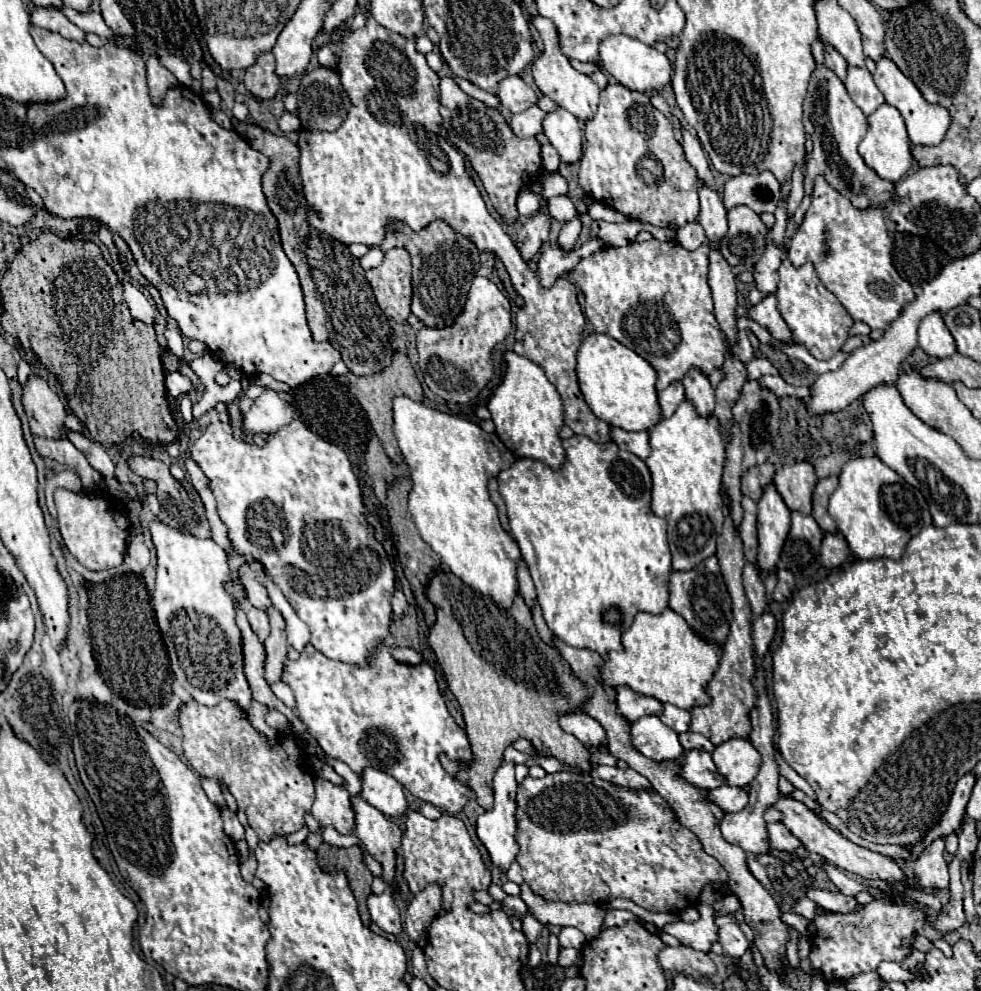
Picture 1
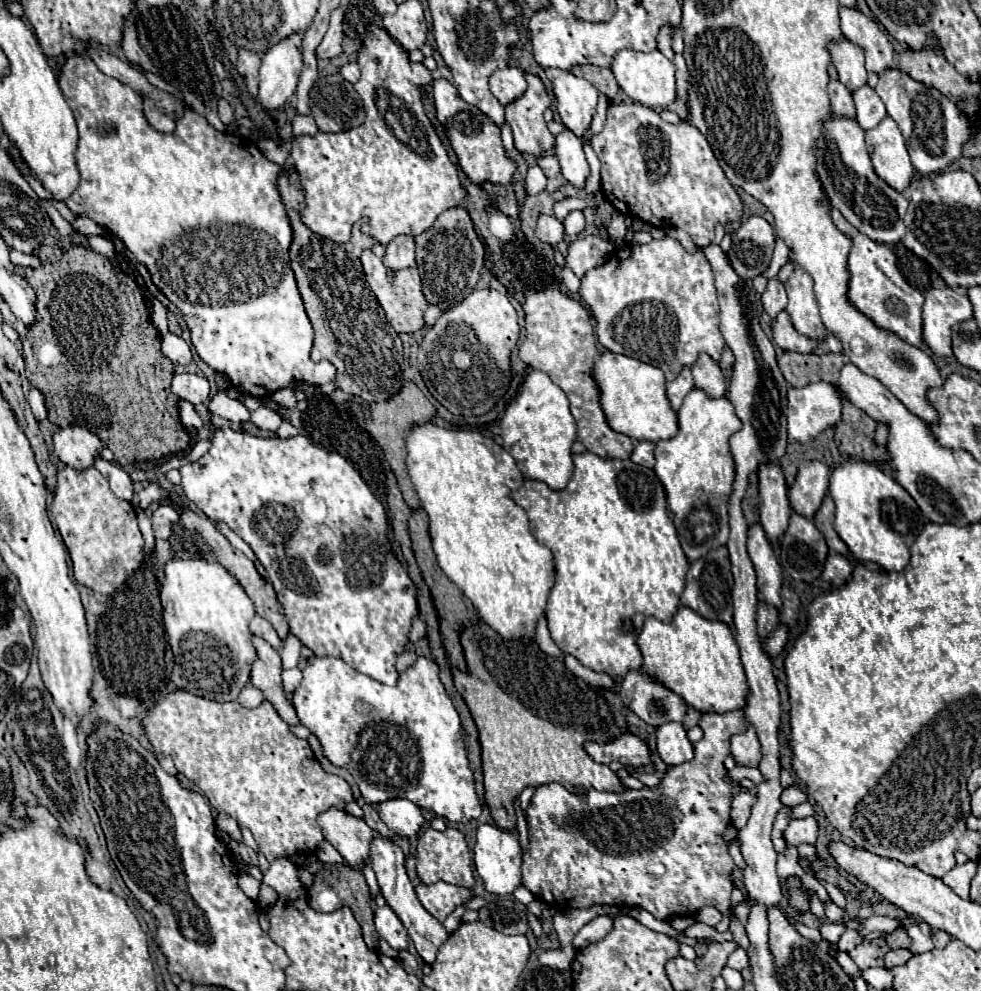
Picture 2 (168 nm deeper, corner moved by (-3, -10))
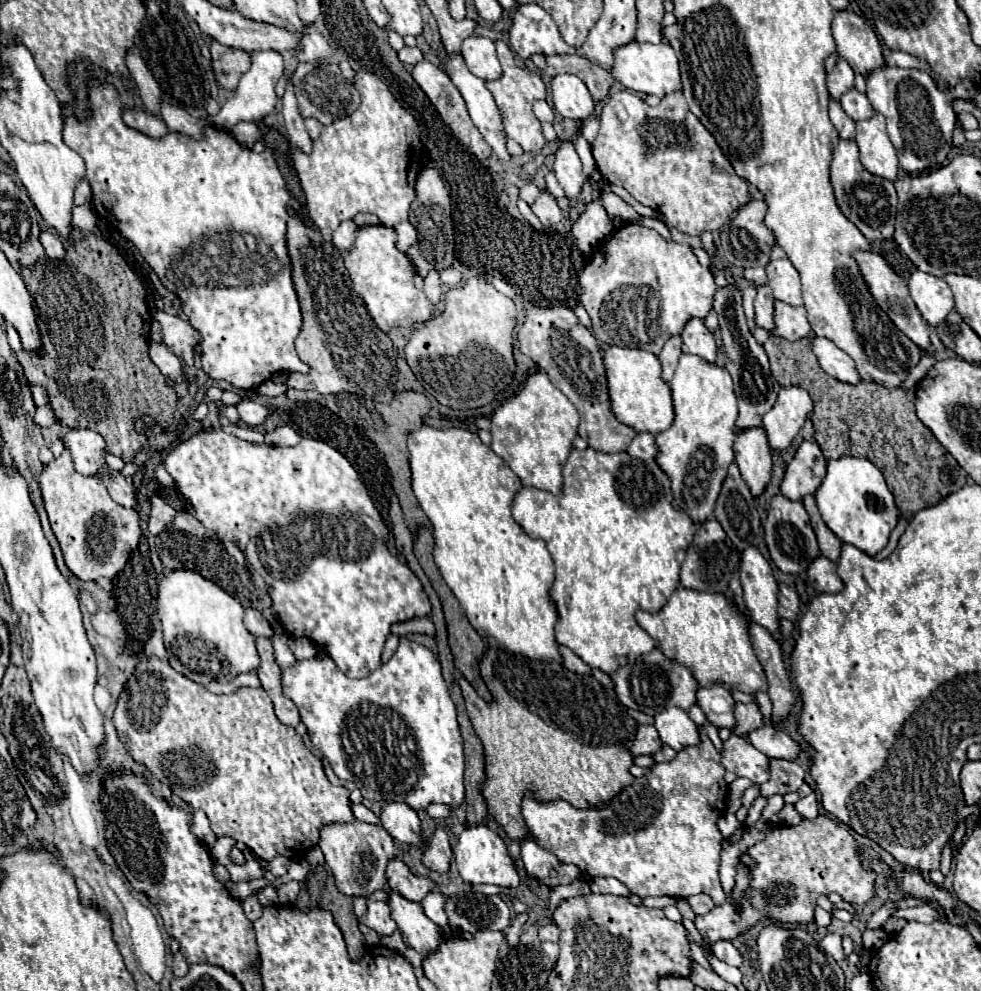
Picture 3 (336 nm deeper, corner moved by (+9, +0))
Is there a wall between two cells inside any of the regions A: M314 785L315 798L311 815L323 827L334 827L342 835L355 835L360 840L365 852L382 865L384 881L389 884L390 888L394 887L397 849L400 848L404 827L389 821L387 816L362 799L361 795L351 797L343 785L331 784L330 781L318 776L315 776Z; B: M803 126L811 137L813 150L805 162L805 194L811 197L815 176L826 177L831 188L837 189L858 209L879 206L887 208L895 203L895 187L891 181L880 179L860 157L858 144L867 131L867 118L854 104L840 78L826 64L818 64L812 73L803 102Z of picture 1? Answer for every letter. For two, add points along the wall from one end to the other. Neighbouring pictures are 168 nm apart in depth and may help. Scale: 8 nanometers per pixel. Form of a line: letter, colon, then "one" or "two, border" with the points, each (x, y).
A: two, border (351, 797), (351, 808), (354, 813), (353, 833)
B: one

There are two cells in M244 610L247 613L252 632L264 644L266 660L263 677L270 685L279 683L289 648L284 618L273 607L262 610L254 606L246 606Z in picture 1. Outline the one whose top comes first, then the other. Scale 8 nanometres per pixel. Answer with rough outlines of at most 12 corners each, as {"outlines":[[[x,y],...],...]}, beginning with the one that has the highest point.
{"outlines":[[[244,607],[252,632],[263,642],[270,636],[267,610]],[[268,607],[264,678],[279,683],[287,661],[285,621]]]}

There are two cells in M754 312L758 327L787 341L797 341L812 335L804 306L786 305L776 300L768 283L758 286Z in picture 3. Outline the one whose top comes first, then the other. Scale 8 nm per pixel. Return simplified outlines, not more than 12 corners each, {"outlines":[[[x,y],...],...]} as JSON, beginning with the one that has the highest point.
{"outlines":[[[768,283],[758,286],[754,321],[772,332],[774,302]],[[775,300],[771,334],[787,341],[812,335],[804,306]]]}

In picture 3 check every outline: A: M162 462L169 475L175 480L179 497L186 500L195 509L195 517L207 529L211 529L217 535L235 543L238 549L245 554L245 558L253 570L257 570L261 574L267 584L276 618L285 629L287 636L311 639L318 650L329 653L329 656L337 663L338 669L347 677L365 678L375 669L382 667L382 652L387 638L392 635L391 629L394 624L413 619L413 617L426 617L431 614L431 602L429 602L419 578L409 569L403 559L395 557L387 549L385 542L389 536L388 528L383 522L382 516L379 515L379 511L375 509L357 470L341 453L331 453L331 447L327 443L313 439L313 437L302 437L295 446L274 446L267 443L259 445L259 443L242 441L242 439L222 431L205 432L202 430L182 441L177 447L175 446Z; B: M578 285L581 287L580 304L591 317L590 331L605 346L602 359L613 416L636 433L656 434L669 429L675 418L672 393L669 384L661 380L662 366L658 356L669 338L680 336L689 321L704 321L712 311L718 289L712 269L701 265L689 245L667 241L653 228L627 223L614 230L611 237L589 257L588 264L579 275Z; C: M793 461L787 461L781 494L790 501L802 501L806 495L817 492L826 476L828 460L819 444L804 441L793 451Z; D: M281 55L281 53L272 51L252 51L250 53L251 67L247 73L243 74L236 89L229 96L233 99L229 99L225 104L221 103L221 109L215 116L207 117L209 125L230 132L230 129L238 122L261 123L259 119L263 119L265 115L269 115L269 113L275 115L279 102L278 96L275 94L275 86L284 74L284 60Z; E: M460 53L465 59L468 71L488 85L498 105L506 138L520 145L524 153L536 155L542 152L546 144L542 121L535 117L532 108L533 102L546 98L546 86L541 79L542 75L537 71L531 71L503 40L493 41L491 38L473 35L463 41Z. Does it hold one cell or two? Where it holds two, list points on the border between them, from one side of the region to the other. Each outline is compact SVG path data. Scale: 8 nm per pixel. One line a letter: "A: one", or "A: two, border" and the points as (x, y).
A: one
B: two, border (605, 346), (615, 345), (640, 348), (657, 356)
C: one
D: one
E: two, border (494, 41), (502, 72), (494, 80), (486, 82)

